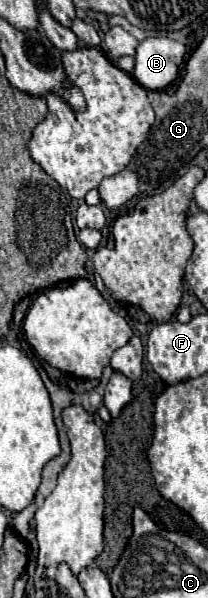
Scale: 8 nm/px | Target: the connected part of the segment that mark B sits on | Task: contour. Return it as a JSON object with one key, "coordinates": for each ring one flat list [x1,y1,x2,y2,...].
{"coordinates":[[150,37,144,39,138,49,136,49,136,67,134,67,134,79,146,87,148,91,160,91,164,87,168,87,170,83,174,83,176,75,178,75,178,67,182,65,186,57,186,45,168,37]]}

